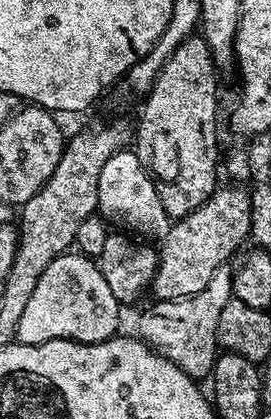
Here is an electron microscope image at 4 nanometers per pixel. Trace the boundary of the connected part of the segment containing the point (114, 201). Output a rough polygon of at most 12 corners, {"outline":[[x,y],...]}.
{"outline":[[118,151],[97,185],[99,214],[161,241],[172,222],[137,154]]}

